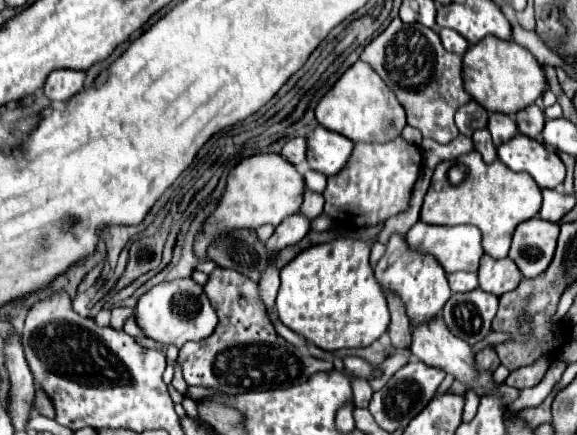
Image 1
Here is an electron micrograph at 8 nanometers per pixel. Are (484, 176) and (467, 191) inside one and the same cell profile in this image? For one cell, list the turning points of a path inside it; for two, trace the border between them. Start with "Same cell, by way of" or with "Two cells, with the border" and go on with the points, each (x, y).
Same cell, by way of (476, 185)

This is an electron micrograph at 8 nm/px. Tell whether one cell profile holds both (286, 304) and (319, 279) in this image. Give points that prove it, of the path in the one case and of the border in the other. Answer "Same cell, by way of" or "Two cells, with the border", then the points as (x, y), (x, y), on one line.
Same cell, by way of (283, 301), (311, 295), (315, 282)

